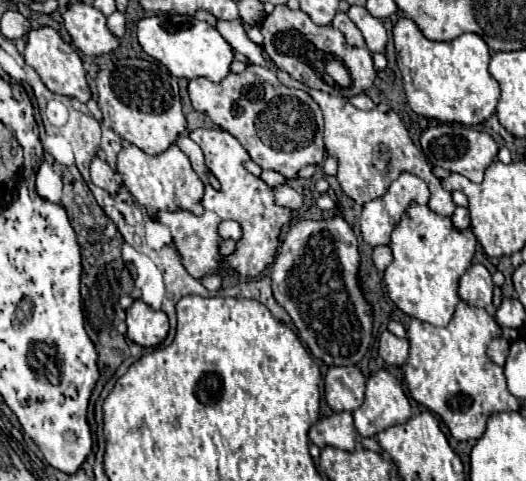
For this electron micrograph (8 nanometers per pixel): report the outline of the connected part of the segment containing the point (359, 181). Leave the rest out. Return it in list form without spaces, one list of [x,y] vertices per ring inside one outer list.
[[[263,50],[263,58],[267,62],[269,68],[275,70],[277,78],[289,86],[289,88],[297,88],[297,90],[305,90],[321,108],[323,112],[323,120],[325,120],[325,150],[331,158],[337,160],[337,180],[341,190],[357,204],[365,204],[371,202],[375,198],[381,198],[387,188],[391,186],[391,182],[403,174],[415,174],[419,176],[423,182],[427,182],[429,190],[431,190],[431,198],[429,198],[429,208],[435,214],[441,216],[451,216],[455,212],[455,202],[451,200],[451,192],[443,190],[441,180],[433,176],[429,162],[425,160],[423,152],[411,142],[409,132],[405,128],[405,124],[401,122],[401,118],[387,106],[387,104],[379,104],[375,110],[359,110],[355,108],[345,96],[331,96],[319,90],[313,90],[297,80],[293,80],[287,72],[279,70],[275,66],[275,62],[269,58],[269,54]]]

